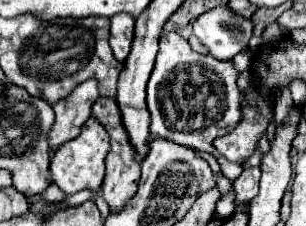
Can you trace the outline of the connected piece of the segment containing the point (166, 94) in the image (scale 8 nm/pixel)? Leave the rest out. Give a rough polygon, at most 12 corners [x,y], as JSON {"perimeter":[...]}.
{"perimeter":[[163,32],[151,136],[211,150],[241,118],[237,70]]}

